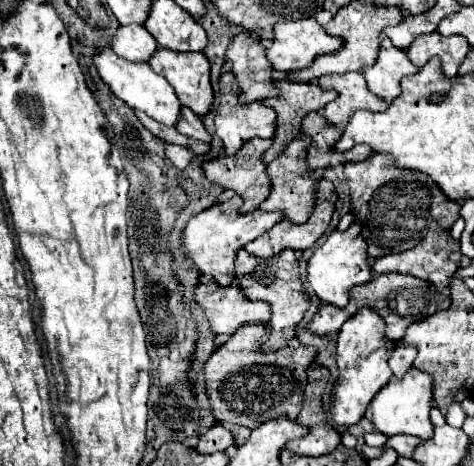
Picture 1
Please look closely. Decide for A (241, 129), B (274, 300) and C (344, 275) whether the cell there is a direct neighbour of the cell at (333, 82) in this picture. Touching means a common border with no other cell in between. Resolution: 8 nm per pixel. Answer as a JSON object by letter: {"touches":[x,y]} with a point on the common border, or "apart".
{"A":"apart","B":"apart","C":"apart"}

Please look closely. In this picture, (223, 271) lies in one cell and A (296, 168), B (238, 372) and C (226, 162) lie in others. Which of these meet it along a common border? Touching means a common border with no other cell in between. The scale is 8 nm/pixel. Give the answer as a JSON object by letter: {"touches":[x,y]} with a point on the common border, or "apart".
{"A":{"touches":[272,211]},"B":"apart","C":{"touches":[241,205]}}

